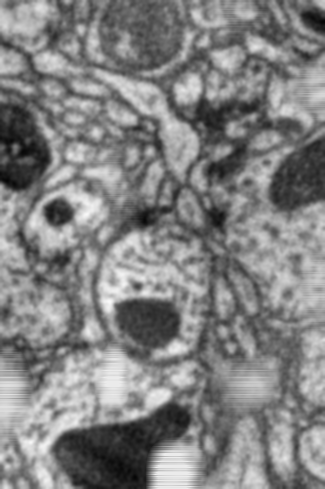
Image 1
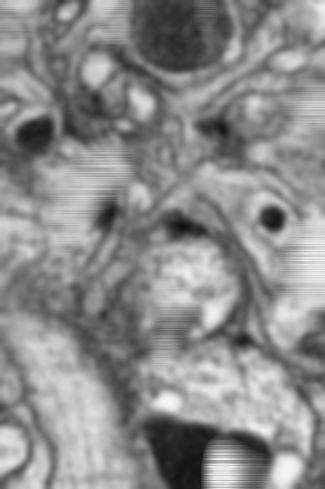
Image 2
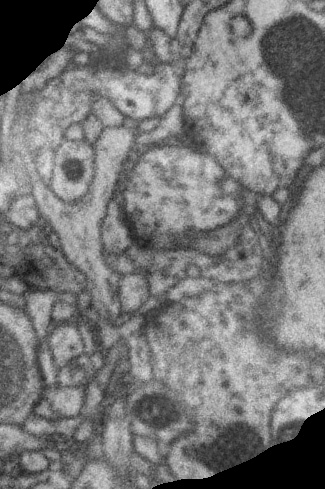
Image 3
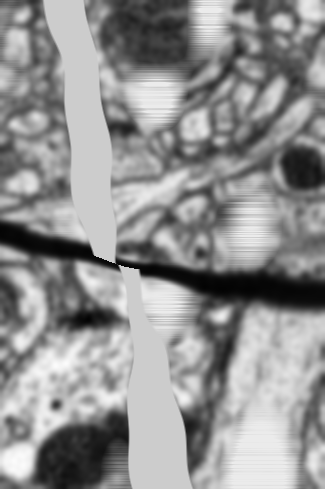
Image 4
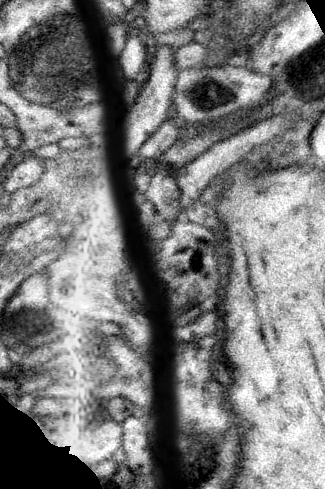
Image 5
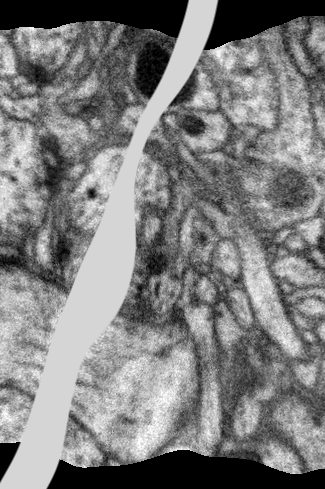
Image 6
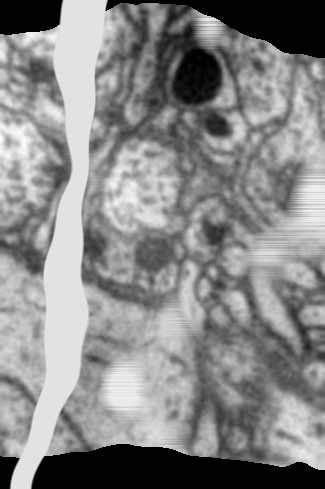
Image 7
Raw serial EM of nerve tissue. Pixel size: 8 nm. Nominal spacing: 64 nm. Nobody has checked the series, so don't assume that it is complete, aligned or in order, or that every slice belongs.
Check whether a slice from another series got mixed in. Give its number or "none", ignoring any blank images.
none

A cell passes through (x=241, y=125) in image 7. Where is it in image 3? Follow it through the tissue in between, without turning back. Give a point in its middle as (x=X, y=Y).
(x=73, y=174)

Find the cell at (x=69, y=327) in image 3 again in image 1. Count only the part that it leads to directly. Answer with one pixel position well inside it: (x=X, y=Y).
(x=187, y=89)

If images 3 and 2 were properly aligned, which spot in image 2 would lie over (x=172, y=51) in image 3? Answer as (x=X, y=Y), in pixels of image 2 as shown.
(x=309, y=370)

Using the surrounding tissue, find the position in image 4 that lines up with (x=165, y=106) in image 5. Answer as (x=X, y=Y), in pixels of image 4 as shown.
(x=265, y=161)

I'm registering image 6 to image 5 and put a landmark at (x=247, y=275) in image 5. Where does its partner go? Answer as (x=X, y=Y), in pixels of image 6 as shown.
(x=109, y=337)

